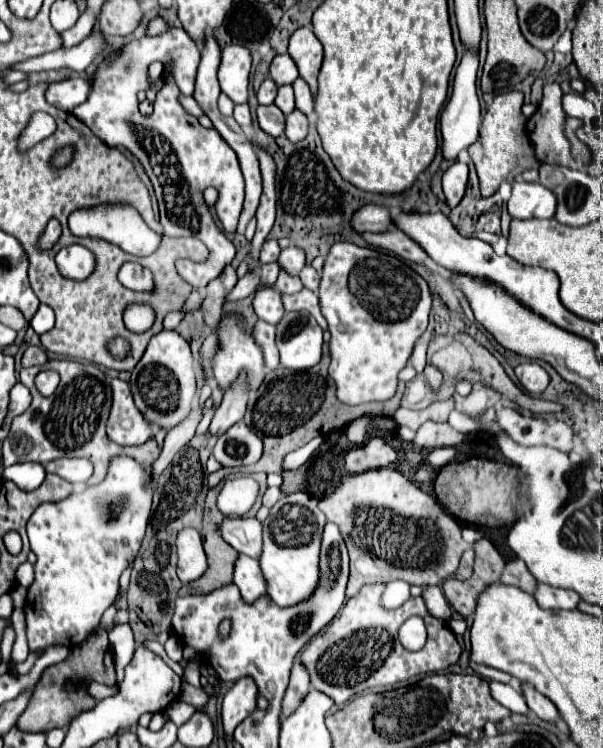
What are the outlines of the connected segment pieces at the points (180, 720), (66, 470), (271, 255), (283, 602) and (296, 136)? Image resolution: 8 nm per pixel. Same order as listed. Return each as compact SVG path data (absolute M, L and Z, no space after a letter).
M177 701L177 703L173 703L173 707L167 707L167 713L169 713L169 717L171 717L171 721L177 725L177 727L181 727L183 723L187 723L193 715L195 715L195 707L193 705L189 705L189 703L185 703L185 701Z
M55 459L45 465L47 473L61 475L71 483L85 483L93 475L93 463L89 459Z
M265 241L261 247L261 253L259 253L259 261L273 263L273 261L277 261L279 253L281 253L281 247L277 245L277 241Z
M293 493L291 495L291 501L301 501L299 505L307 507L309 511L313 511L315 519L317 519L317 531L313 533L313 537L299 545L299 547L279 547L275 541L273 541L273 535L271 535L271 529L269 525L275 521L275 517L279 515L283 503L279 503L277 507L271 509L271 515L263 521L263 553L261 553L261 569L263 569L263 575L269 583L269 597L279 605L279 607L293 607L297 603L303 603L307 599L313 597L313 593L317 591L319 587L319 553L321 553L321 539L323 539L323 529L325 529L325 523L327 523L327 517L325 513L319 509L319 499L313 497L311 493Z
M295 109L293 113L287 115L287 127L285 127L285 135L289 141L297 143L301 139L305 139L307 135L307 127L309 127L309 121L307 121L307 115L299 109Z

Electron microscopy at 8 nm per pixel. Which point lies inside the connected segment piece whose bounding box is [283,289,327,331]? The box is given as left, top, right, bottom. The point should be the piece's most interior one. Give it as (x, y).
(305, 299)

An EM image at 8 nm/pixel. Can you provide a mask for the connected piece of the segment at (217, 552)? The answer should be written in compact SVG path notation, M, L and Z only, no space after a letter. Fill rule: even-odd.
M224 481L220 482L217 487L209 489L205 500L205 515L203 515L203 547L209 559L209 571L197 583L183 585L179 595L207 595L215 589L221 589L225 585L233 583L233 567L239 557L237 551L221 537L221 523L225 517L217 511L217 495L223 488Z

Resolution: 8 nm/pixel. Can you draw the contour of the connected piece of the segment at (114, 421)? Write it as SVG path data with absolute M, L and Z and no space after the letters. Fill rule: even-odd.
M121 379L111 381L113 407L107 421L107 435L119 445L143 445L153 439L153 429L137 411L129 385Z

